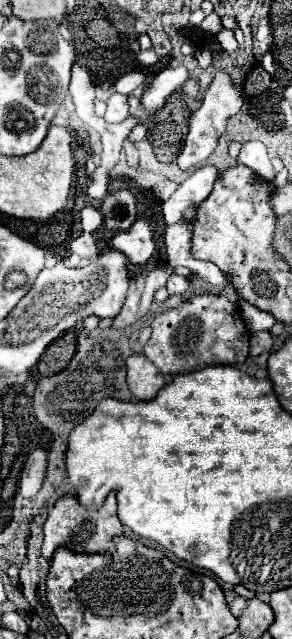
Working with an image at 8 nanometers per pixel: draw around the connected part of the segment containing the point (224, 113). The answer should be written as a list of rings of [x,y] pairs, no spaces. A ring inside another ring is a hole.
[[[219,72],[211,82],[201,106],[199,116],[211,116],[213,120],[229,120],[239,112],[243,98],[239,90],[231,90],[233,82],[225,72]]]

